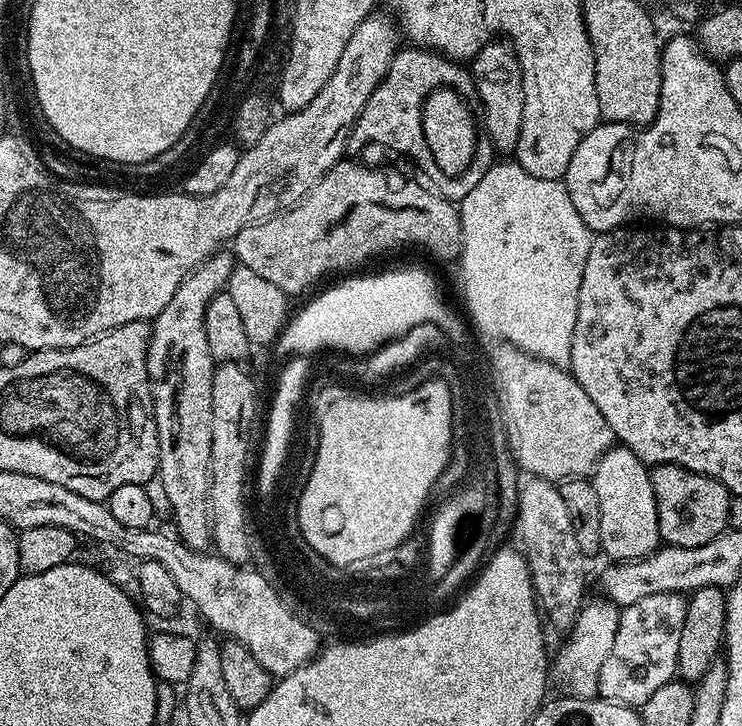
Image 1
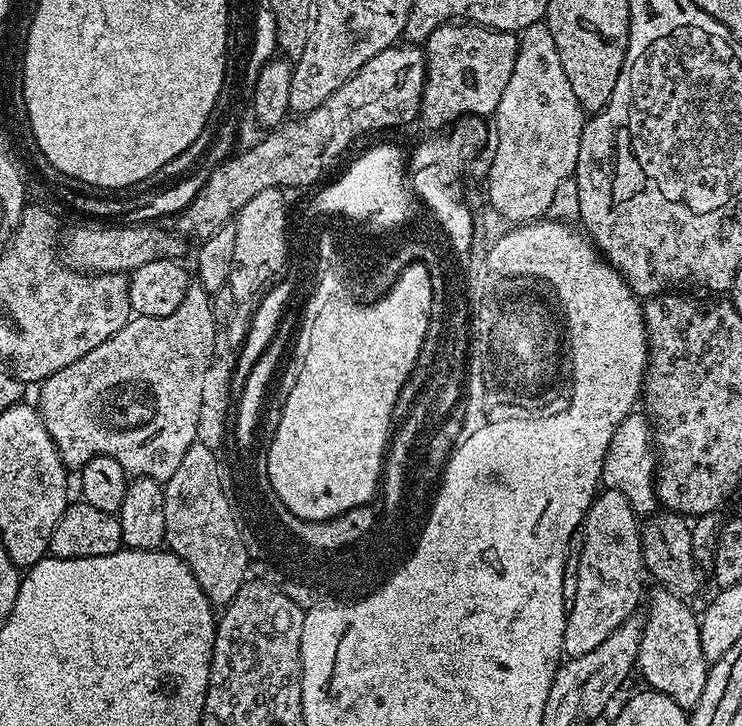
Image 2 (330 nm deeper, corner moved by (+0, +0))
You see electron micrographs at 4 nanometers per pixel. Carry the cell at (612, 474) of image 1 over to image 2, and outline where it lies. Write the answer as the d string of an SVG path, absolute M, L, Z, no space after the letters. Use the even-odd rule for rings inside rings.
M662 587L655 591L644 616L642 646L638 650L636 668L644 675L648 683L645 685L651 691L666 694L666 698L678 702L680 708L690 710L698 706L698 698L702 698L710 667L710 662L702 654L700 621L685 597L676 596Z

